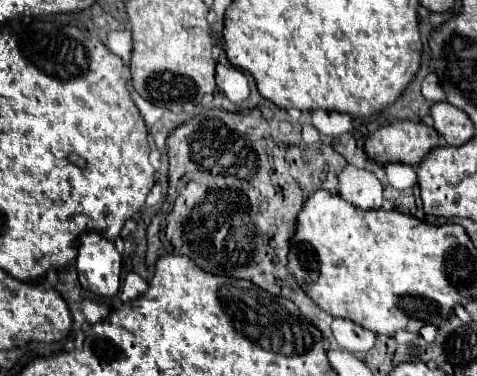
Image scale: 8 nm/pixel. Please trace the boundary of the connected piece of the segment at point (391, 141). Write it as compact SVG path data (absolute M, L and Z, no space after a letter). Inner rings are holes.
M414 121L392 123L372 133L364 145L368 157L380 165L406 163L420 165L424 157L438 147L440 135L434 127Z

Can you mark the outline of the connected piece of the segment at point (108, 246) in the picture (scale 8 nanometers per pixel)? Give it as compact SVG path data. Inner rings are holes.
M86 233L84 237L80 237L80 253L76 259L76 271L78 271L78 279L84 291L108 299L114 297L120 289L120 273L122 273L122 257L116 251L112 241L104 241L104 237L96 235L96 233Z

